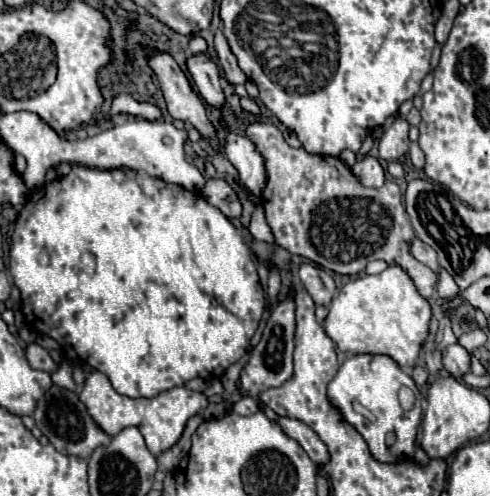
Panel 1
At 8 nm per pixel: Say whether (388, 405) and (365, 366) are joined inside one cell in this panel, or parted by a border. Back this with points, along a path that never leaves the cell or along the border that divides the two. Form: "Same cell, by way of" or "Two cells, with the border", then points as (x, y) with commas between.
Same cell, by way of (376, 387)

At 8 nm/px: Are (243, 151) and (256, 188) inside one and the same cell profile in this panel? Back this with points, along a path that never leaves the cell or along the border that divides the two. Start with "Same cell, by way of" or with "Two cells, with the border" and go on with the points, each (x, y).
Same cell, by way of (255, 164)

